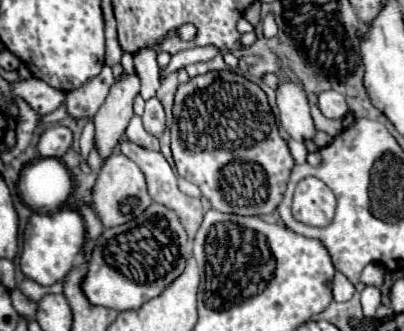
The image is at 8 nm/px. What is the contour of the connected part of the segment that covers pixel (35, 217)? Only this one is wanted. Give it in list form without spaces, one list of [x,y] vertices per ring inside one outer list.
[[[62,208],[58,212],[34,212],[28,218],[26,230],[24,230],[24,248],[20,256],[20,270],[26,278],[38,282],[40,286],[52,286],[56,282],[62,282],[62,278],[70,272],[76,256],[82,252],[86,242],[84,232],[84,220],[80,212]]]

